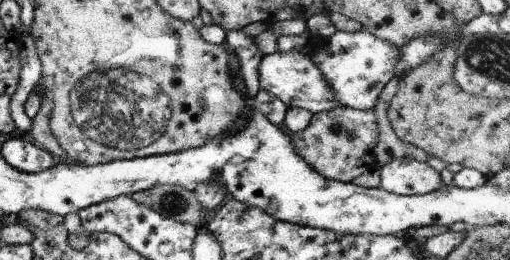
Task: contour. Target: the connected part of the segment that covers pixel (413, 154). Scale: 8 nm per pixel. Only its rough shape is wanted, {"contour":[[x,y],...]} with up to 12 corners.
{"contour":[[400,76],[383,87],[374,107],[378,142],[378,167],[397,158],[422,162],[430,156],[400,140],[391,127],[388,107],[397,93]]}

